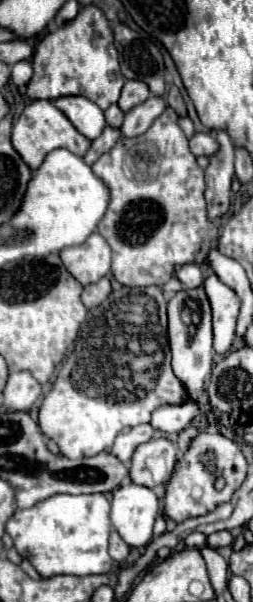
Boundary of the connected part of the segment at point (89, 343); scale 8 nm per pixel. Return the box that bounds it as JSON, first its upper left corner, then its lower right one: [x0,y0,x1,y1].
[39,287,187,459]

